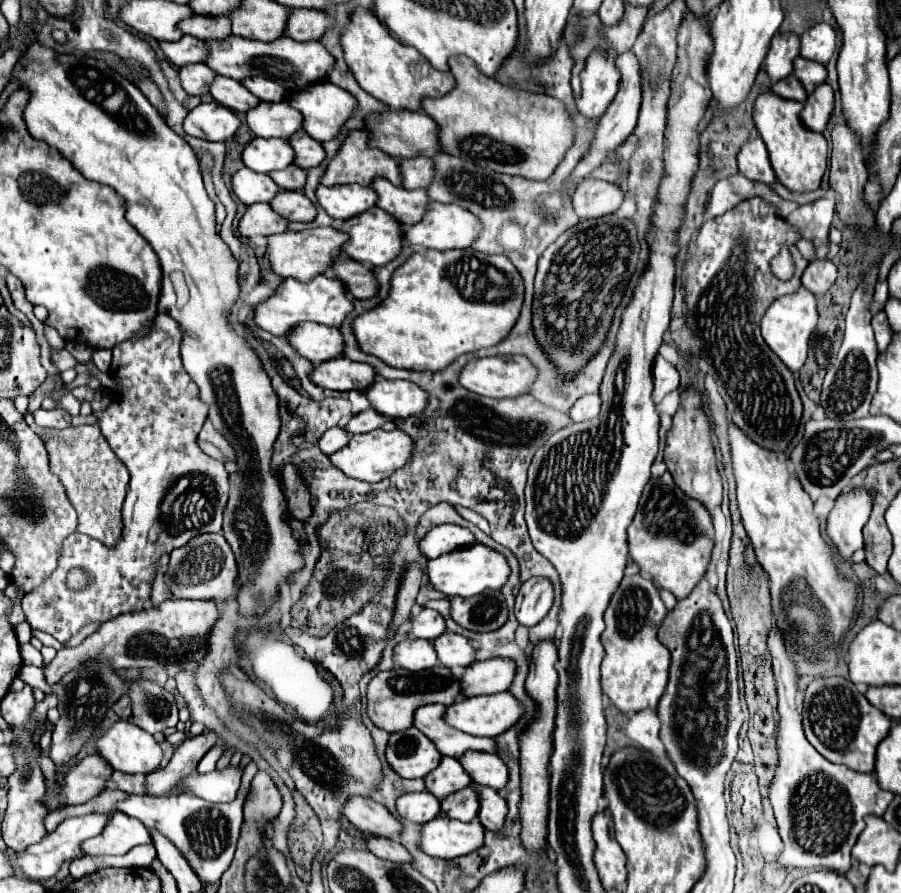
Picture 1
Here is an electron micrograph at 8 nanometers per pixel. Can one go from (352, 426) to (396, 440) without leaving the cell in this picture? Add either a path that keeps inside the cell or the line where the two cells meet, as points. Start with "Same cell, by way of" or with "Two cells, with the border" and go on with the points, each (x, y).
Two cells, with the border (350, 436), (356, 434), (370, 433), (371, 431), (374, 431), (378, 428), (387, 431), (392, 431), (395, 430), (398, 426)

